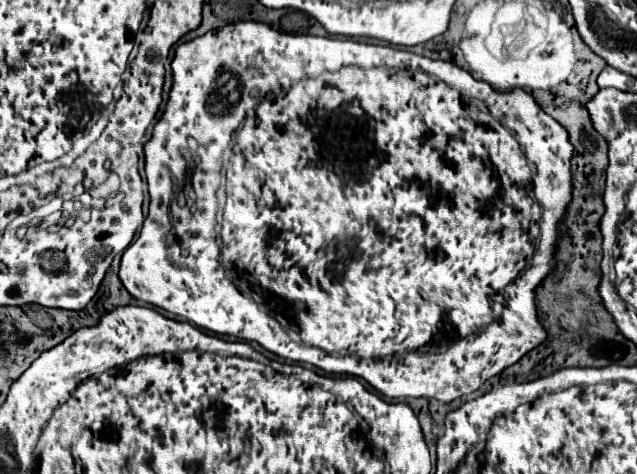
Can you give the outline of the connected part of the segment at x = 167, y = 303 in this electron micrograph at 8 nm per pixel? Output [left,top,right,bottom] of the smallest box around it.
[119,21,573,403]

